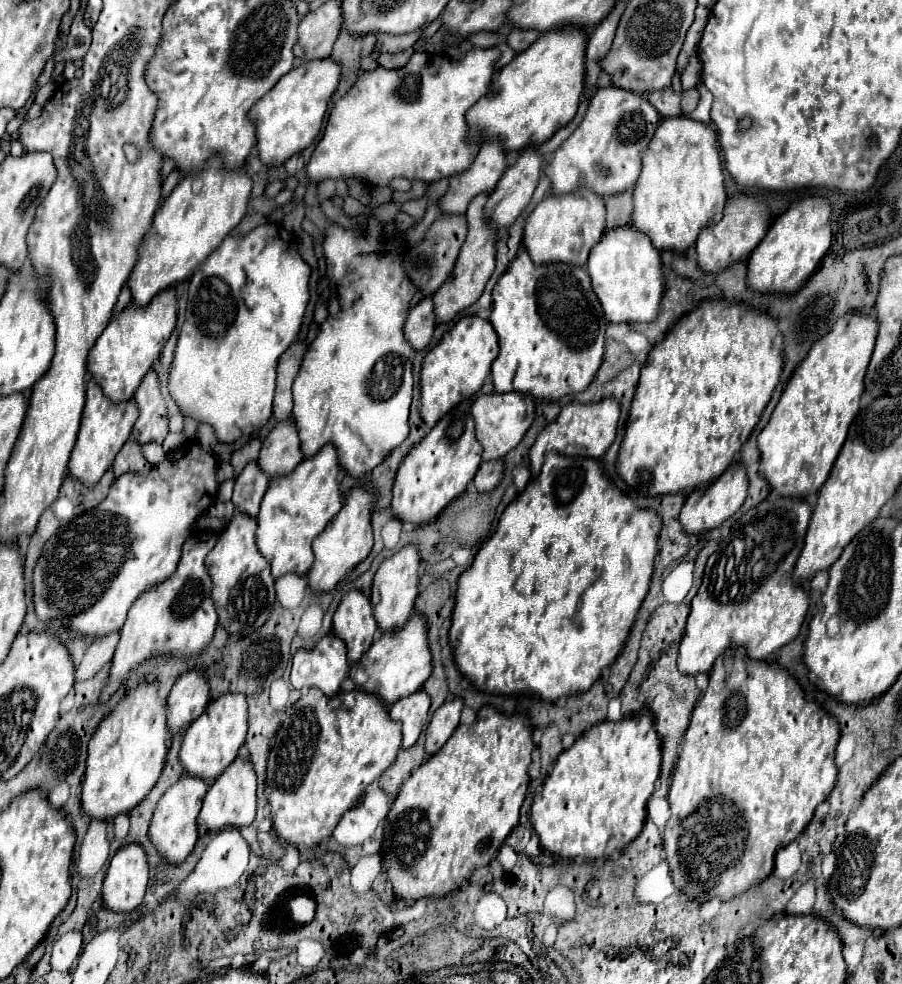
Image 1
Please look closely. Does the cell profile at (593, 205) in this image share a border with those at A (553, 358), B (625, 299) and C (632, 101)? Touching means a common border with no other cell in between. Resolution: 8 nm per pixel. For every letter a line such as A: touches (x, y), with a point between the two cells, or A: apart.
A: touches (550, 262)
B: touches (592, 246)
C: touches (577, 189)

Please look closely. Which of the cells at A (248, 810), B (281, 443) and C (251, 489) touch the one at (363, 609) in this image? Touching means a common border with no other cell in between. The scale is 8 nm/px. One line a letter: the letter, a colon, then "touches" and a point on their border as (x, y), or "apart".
A: apart
B: apart
C: apart

